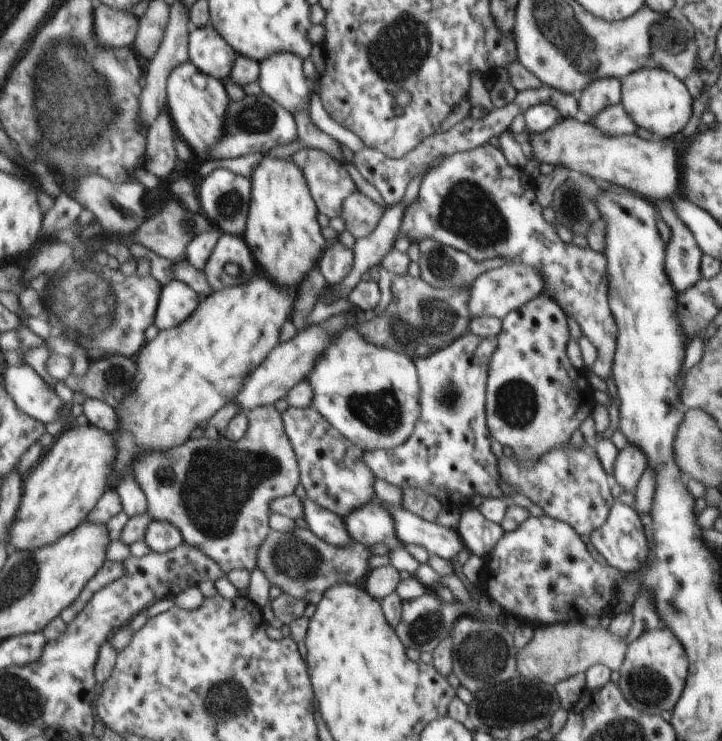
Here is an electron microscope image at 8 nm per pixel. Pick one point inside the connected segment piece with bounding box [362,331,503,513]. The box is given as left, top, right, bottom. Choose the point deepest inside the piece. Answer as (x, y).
(448, 455)

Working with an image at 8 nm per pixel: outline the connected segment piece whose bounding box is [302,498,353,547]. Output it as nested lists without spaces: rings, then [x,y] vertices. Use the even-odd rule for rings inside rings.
[[[310,498],[302,500],[302,508],[304,508],[304,520],[315,536],[333,546],[352,544],[353,540],[348,536],[341,517],[315,504]]]

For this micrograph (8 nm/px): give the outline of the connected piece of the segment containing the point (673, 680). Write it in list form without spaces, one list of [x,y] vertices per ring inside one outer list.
[[[663,627],[645,631],[628,644],[626,656],[618,672],[618,690],[622,692],[626,702],[639,712],[660,715],[662,712],[672,711],[680,699],[689,664],[680,640],[668,628]]]

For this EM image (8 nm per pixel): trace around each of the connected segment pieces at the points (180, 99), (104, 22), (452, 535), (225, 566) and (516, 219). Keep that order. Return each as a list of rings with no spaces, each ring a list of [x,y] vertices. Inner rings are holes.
[[[184,62],[170,72],[166,80],[165,107],[170,114],[172,126],[179,133],[180,138],[188,142],[193,154],[203,158],[210,152],[213,144],[224,138],[224,120],[230,98],[224,88],[224,82],[216,77],[204,74],[196,65]]]
[[[96,4],[94,16],[94,32],[102,48],[112,48],[120,51],[128,47],[132,48],[137,39],[138,17],[130,11],[122,11]]]
[[[380,501],[380,504],[390,512],[394,520],[394,530],[400,545],[419,545],[424,547],[429,555],[450,561],[457,559],[458,554],[465,550],[463,540],[455,529],[426,521],[408,510],[390,506],[386,502]]]
[[[270,404],[268,406],[258,406],[258,408],[250,410],[246,412],[246,416],[248,418],[248,429],[242,440],[238,440],[238,442],[226,440],[226,437],[222,437],[220,440],[212,440],[206,438],[206,436],[200,436],[200,438],[194,438],[194,440],[190,439],[181,446],[170,448],[166,452],[140,452],[138,456],[134,456],[134,463],[130,466],[134,479],[138,482],[138,486],[142,488],[142,492],[146,494],[146,499],[148,500],[147,512],[152,521],[158,520],[176,525],[184,536],[184,543],[193,545],[194,548],[200,549],[211,560],[216,561],[226,576],[236,569],[247,569],[255,574],[258,548],[260,548],[262,540],[266,539],[268,532],[271,530],[268,522],[271,514],[270,502],[281,497],[293,495],[297,485],[301,482],[298,462],[288,436],[286,436],[280,412],[276,410],[273,404]]]
[[[492,144],[446,156],[422,179],[418,198],[405,210],[396,239],[433,239],[468,254],[475,262],[502,258],[506,263],[536,268],[544,280],[544,293],[562,308],[567,318],[575,319],[582,335],[596,348],[597,358],[589,369],[606,381],[612,378],[618,334],[608,306],[606,256],[590,248],[584,252],[573,241],[562,241],[556,226],[544,219],[534,188],[536,184],[530,175],[510,166],[501,150]]]

